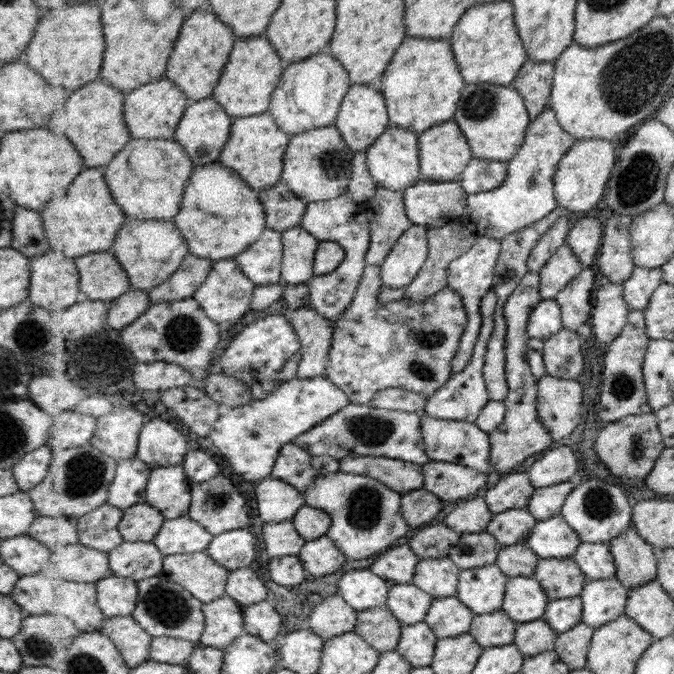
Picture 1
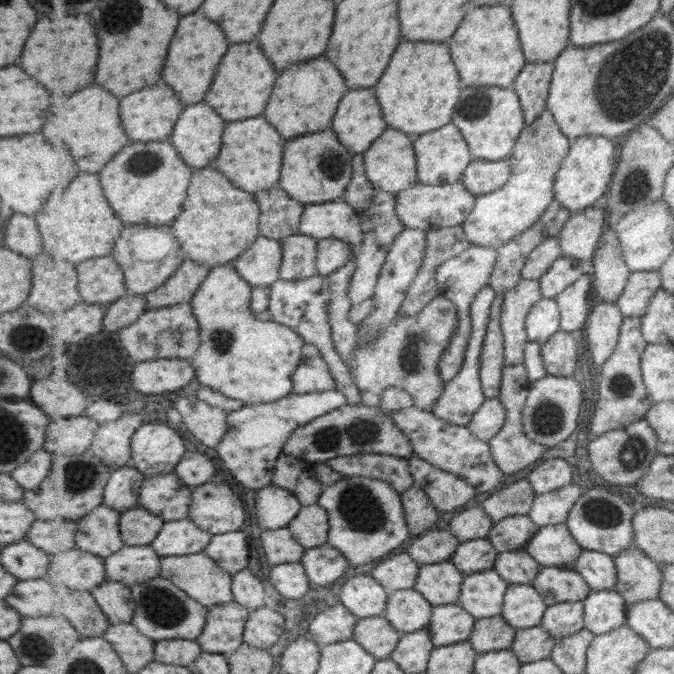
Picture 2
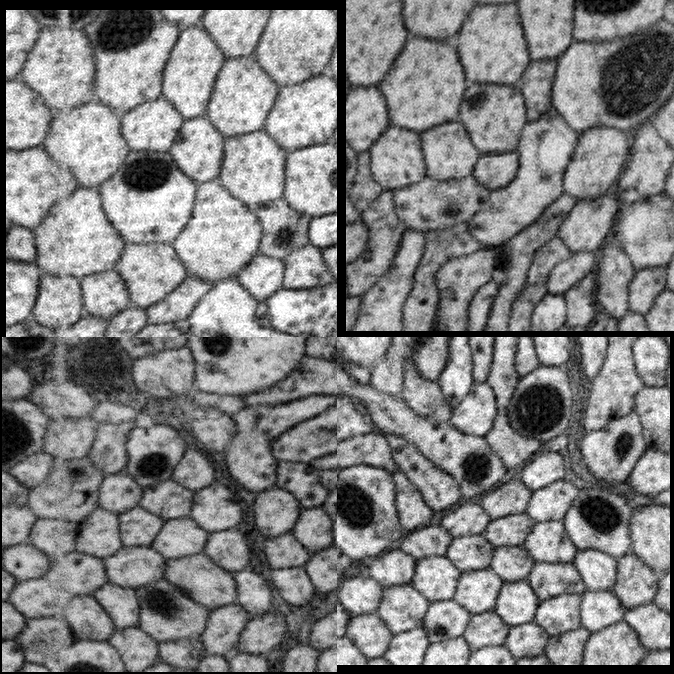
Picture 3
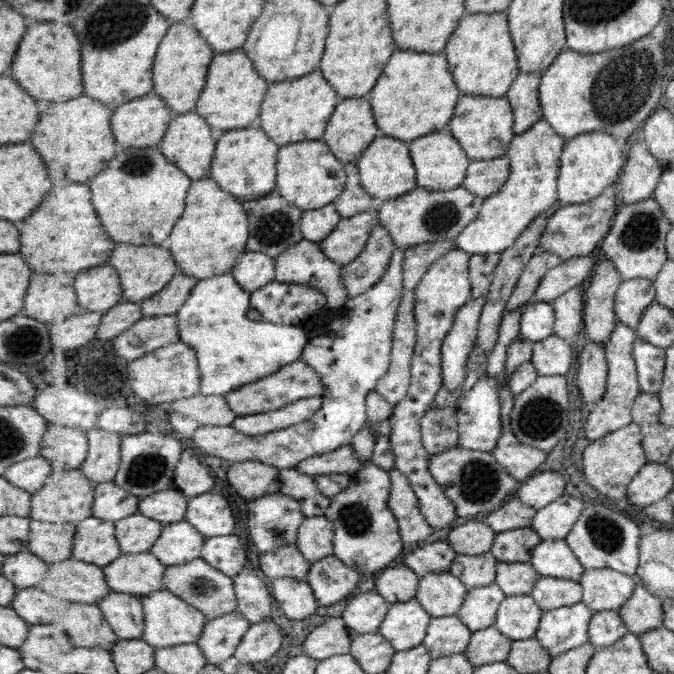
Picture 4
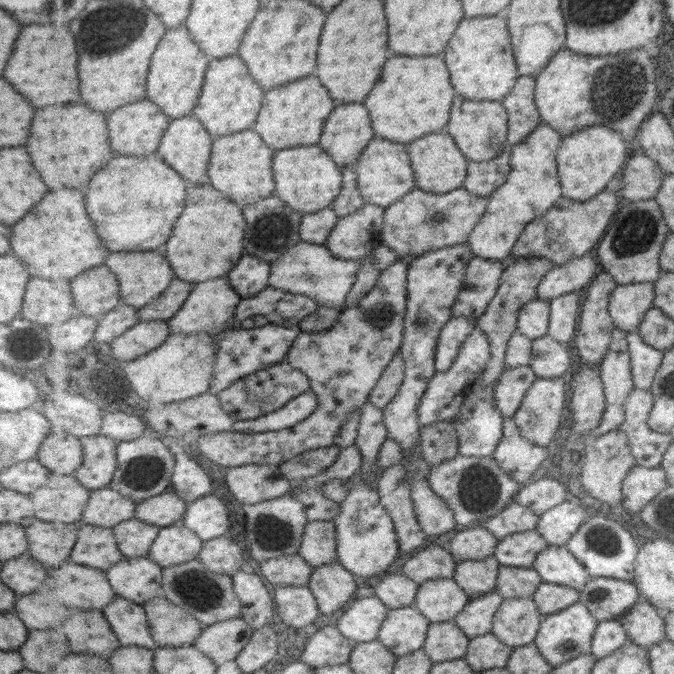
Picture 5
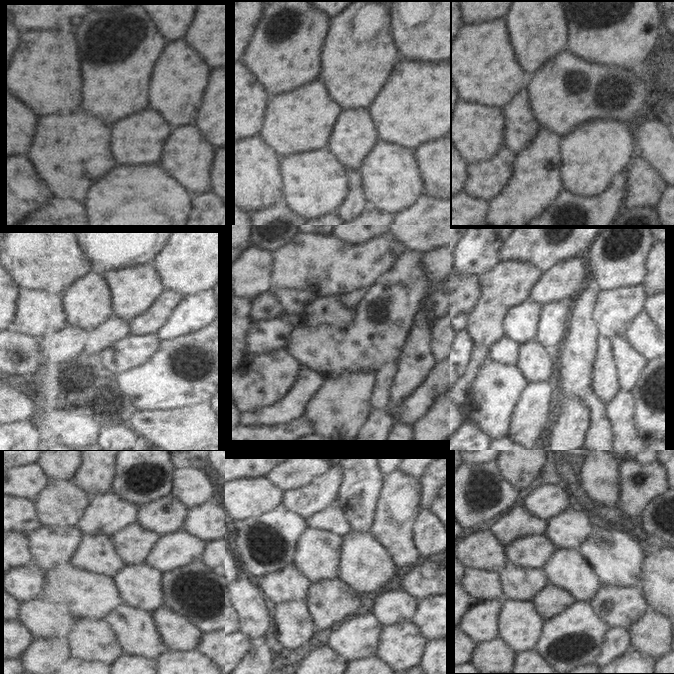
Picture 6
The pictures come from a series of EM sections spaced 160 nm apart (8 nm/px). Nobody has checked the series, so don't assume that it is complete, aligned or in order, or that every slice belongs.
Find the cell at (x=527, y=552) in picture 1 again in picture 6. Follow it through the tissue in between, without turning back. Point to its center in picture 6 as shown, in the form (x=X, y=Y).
(x=520, y=583)

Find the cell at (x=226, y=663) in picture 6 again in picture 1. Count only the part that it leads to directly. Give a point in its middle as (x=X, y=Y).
(x=225, y=622)

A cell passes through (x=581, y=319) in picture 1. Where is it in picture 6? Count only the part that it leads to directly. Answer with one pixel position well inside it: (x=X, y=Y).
(x=553, y=325)

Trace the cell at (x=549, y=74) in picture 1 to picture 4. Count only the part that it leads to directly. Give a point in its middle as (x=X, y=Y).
(x=524, y=95)

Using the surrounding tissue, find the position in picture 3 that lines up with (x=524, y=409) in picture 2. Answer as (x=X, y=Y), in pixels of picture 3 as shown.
(x=520, y=399)

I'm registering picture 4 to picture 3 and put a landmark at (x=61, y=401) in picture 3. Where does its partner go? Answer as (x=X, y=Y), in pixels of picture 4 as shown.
(x=59, y=404)

